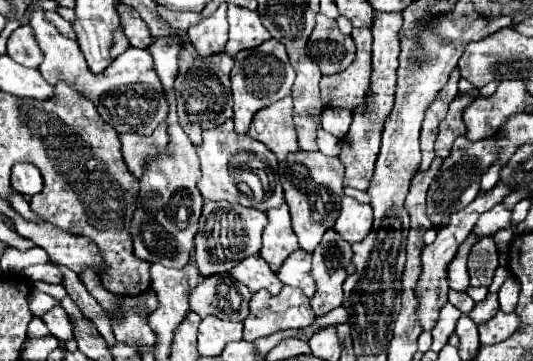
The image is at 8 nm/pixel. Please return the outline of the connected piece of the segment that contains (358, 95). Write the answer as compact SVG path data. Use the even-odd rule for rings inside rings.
M353 29L351 33L357 45L355 61L341 73L321 79L321 99L325 107L343 107L355 111L363 107L371 87L371 31Z

